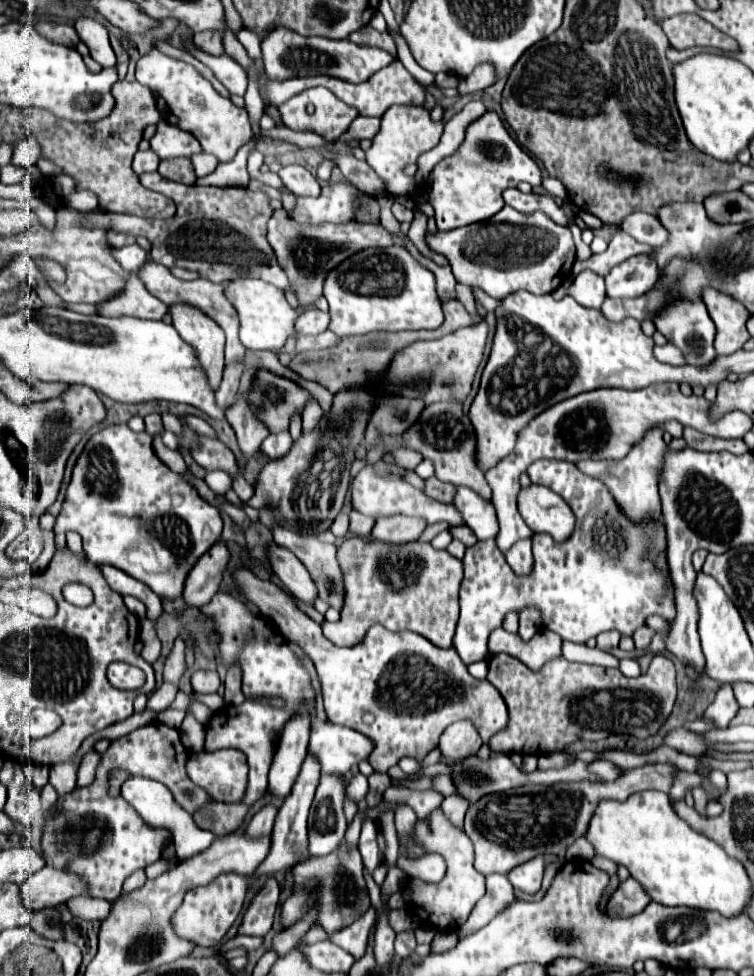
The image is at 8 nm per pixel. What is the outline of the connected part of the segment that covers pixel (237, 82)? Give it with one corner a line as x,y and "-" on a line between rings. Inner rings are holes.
186,29
186,33
182,33
182,43
184,43
186,51
192,53
196,59
200,59
204,65
208,65
208,67
214,71
216,79
218,79
230,93
234,93
234,95
244,95
244,93
246,93
246,85
248,85
248,81
246,81
246,71
244,71
234,59
230,59
230,55
220,55
220,57
216,57
216,55
210,55
210,53
198,49
198,47
194,45
194,41
192,41
192,35
194,35
194,33
192,33
190,29

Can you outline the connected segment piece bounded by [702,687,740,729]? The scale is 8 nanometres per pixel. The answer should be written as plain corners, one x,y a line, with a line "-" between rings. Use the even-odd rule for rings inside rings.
720,687
716,693
714,703
704,711
702,719
710,719
718,729
724,729
730,725
734,715
738,713
738,701
732,693
732,687

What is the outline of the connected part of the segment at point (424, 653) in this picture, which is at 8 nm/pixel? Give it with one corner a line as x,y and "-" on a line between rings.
240,569
236,571
236,589
248,601
254,601
286,639
298,643
310,655
322,683
328,721
360,731
374,743
368,761
378,773
386,773
402,757
424,759
436,747
442,731
458,719
474,721
484,743
508,725
502,695
488,679
474,679
454,649
434,647
418,633
392,633
378,623
368,629
358,645
342,649
322,635
320,623
310,619
282,587

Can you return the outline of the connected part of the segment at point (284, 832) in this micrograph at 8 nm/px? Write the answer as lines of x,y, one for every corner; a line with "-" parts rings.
308,759
302,763
302,771
298,775
298,783
294,785
294,791
290,793
290,799
286,799
276,815
276,821
274,821
274,831
272,831
272,845
270,845
270,853
268,857
258,865
258,869
254,871
254,875
248,877
248,889
254,887
254,881
262,875
272,875
272,873
278,873
278,871
288,871
292,869
294,865
306,861
310,857
308,853
308,811
310,811
310,805
312,805
312,799
314,799
314,793
316,793
316,787
320,783
320,773
318,773
318,763
314,763
314,759

